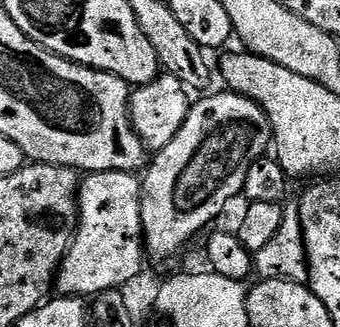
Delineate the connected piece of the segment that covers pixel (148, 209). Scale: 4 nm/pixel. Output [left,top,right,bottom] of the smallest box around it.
[140,92,274,261]

